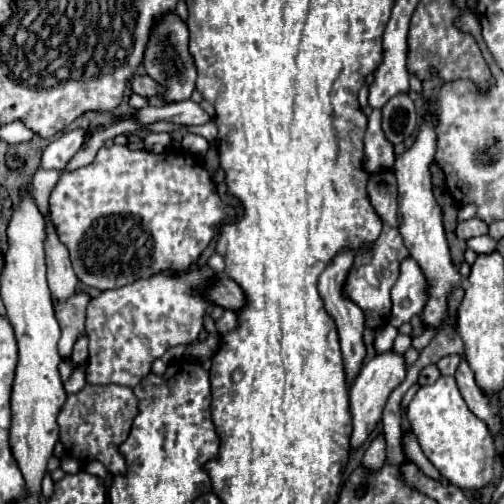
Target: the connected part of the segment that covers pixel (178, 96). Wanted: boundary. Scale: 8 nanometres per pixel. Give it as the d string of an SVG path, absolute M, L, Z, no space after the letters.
M175 10L165 12L153 24L151 34L149 34L149 42L147 42L147 48L145 48L145 56L143 56L143 66L145 66L147 76L153 78L163 88L159 98L165 104L181 102L181 100L189 100L191 98L191 94L195 90L197 70L195 70L193 56L189 52L189 28L179 18L179 14Z

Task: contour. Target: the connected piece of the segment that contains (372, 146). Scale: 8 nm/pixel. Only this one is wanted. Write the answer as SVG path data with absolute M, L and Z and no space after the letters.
M373 110L369 116L369 128L365 132L365 168L369 172L391 170L395 164L393 144L383 138L381 112Z

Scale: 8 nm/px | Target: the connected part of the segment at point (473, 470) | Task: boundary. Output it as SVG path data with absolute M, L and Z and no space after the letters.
M439 376L435 384L421 386L407 406L407 420L425 456L451 484L477 490L493 480L497 452L491 432L483 420L469 412L453 376Z

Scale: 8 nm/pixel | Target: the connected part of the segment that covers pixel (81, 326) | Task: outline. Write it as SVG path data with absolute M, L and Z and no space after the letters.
M75 292L71 298L55 302L55 316L61 326L61 340L59 340L61 358L69 358L77 338L85 334L85 310L89 300L91 296L87 292Z

